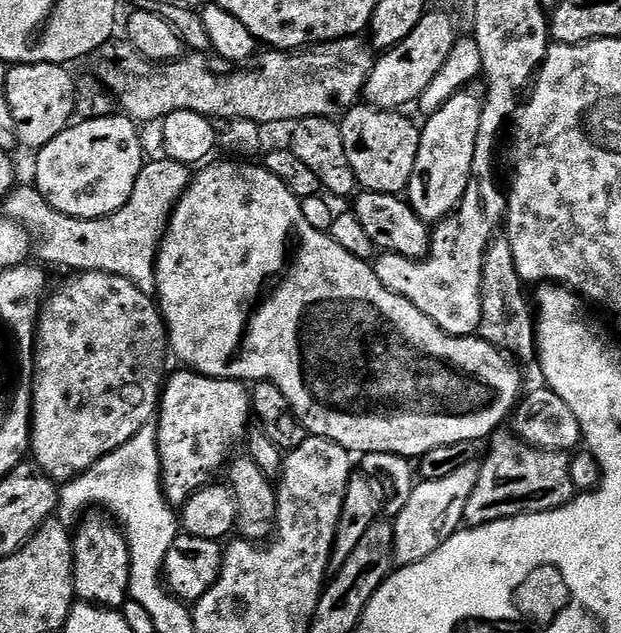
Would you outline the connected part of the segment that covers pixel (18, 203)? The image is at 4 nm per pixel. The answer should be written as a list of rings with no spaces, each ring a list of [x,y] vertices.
[[[161,158],[161,160],[149,159],[144,165],[144,169],[138,174],[138,182],[134,182],[134,190],[132,191],[132,197],[124,203],[124,205],[118,210],[114,210],[114,214],[109,216],[103,216],[102,218],[90,218],[89,220],[83,220],[82,218],[74,218],[73,216],[67,216],[62,214],[58,210],[51,208],[46,202],[46,198],[42,198],[42,194],[35,188],[35,186],[17,186],[13,188],[12,192],[2,202],[3,215],[8,216],[9,219],[14,222],[18,222],[32,235],[34,241],[34,252],[38,257],[40,255],[39,263],[44,266],[53,264],[56,268],[72,268],[73,273],[77,272],[105,272],[106,274],[118,274],[118,278],[126,278],[130,282],[134,282],[134,286],[138,286],[138,290],[142,290],[147,296],[155,297],[156,294],[156,255],[160,253],[160,244],[164,241],[164,235],[168,229],[168,223],[172,217],[172,212],[176,209],[176,203],[184,197],[184,192],[187,190],[189,184],[192,182],[194,172],[189,165],[178,162],[177,160],[169,160],[167,158]]]

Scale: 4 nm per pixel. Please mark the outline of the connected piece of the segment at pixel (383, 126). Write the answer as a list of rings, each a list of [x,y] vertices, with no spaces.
[[[367,102],[357,103],[355,108],[343,113],[339,126],[342,143],[346,145],[346,159],[363,191],[395,196],[407,193],[414,162],[418,162],[420,128],[404,115],[408,114],[390,108],[373,108]]]

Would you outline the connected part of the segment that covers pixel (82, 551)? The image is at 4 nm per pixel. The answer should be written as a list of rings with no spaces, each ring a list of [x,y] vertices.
[[[100,510],[85,515],[72,536],[72,561],[77,601],[96,604],[99,608],[123,609],[130,598],[130,546],[124,529],[111,515]]]

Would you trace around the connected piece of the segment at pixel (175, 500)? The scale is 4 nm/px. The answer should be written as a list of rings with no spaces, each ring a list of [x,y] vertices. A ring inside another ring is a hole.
[[[179,371],[167,377],[162,389],[156,427],[160,481],[164,484],[164,497],[173,506],[184,505],[199,488],[207,488],[217,479],[216,472],[225,471],[236,452],[236,443],[248,435],[252,416],[252,398],[241,381]]]

